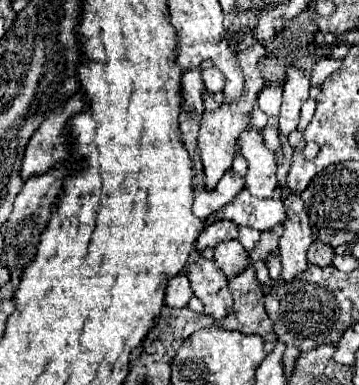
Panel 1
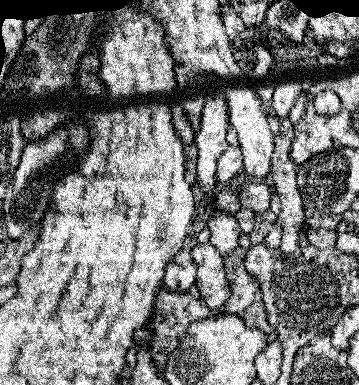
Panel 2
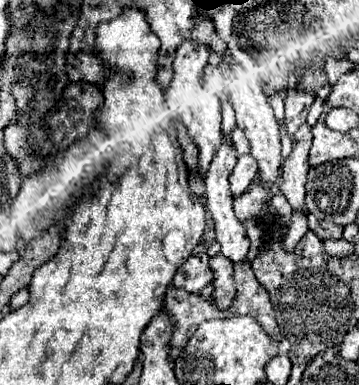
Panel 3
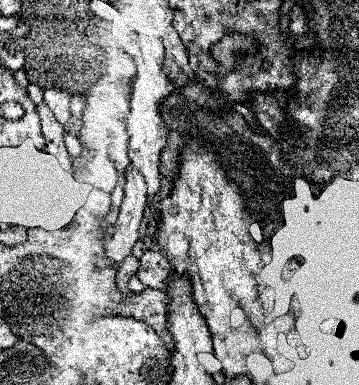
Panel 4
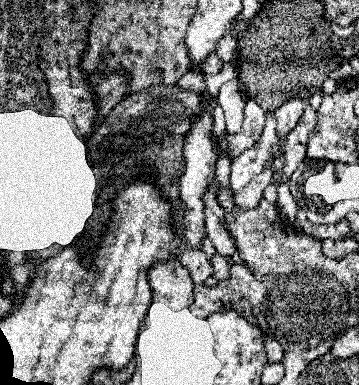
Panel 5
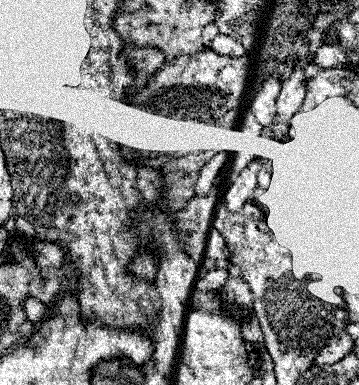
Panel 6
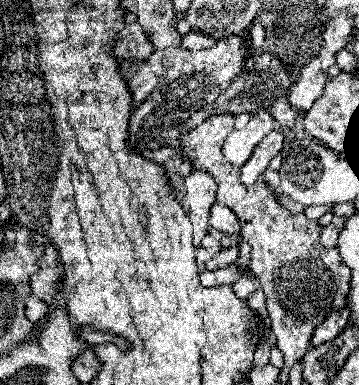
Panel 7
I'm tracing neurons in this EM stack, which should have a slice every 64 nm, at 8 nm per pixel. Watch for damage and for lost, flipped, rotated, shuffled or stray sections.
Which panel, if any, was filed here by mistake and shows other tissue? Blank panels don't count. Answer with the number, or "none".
none

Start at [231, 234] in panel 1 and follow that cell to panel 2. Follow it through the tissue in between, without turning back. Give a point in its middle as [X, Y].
[228, 201]

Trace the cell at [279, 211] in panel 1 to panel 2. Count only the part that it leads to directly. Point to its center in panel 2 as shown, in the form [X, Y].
[255, 197]

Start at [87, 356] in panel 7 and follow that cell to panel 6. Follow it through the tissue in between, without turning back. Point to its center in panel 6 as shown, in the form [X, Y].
[111, 375]

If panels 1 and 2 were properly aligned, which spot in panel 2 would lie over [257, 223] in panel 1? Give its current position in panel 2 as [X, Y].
[253, 206]

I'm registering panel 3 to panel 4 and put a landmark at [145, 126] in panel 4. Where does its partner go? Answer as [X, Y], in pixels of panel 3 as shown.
[206, 122]

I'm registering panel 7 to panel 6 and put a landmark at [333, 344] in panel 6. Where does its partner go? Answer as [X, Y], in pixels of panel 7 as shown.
[335, 321]

